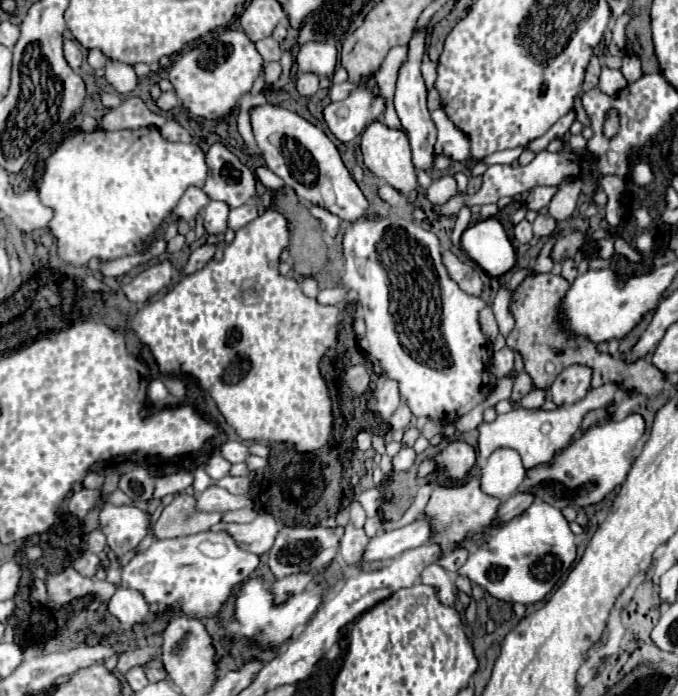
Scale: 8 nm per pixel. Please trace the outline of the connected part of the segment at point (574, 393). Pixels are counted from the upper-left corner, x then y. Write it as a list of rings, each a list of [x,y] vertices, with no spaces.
[[[574,364],[564,368],[550,388],[552,402],[556,406],[568,406],[578,402],[590,390],[590,378],[592,378],[592,370],[588,366]]]

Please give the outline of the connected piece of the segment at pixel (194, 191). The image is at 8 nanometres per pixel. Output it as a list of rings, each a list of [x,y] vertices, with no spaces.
[[[188,188],[184,192],[184,196],[180,198],[178,206],[172,212],[174,222],[182,222],[182,220],[190,222],[190,220],[194,220],[206,208],[208,202],[210,202],[210,198],[200,188]]]

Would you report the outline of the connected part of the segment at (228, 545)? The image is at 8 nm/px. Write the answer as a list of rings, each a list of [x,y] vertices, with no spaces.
[[[204,530],[194,536],[154,540],[122,568],[122,588],[138,590],[148,604],[164,604],[188,618],[218,618],[236,586],[248,580],[258,564],[260,558],[238,548],[228,532]]]

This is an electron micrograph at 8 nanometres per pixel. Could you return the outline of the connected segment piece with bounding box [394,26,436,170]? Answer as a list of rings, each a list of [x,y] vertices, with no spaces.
[[[428,26],[416,28],[412,32],[412,38],[408,42],[408,56],[406,56],[404,64],[400,66],[398,82],[396,82],[396,94],[394,94],[394,106],[396,106],[398,118],[408,132],[408,140],[412,146],[414,166],[420,170],[428,170],[432,166],[434,142],[436,142],[436,128],[434,128],[434,124],[430,120],[430,112],[426,108],[426,86],[424,86],[424,78],[420,72],[420,64],[422,64],[424,52],[426,52],[426,36],[428,36]]]

